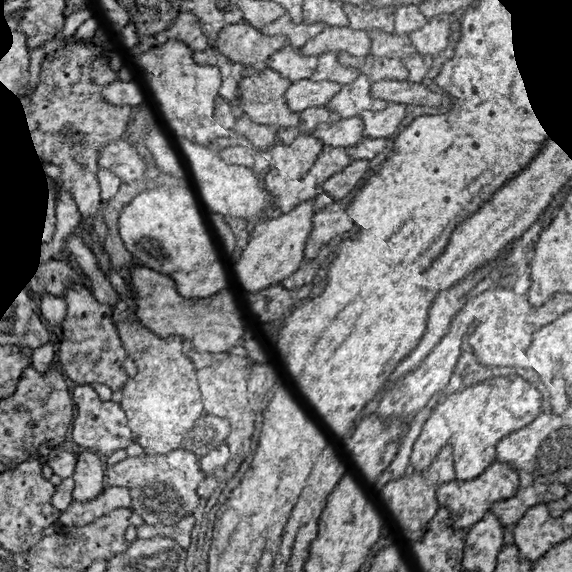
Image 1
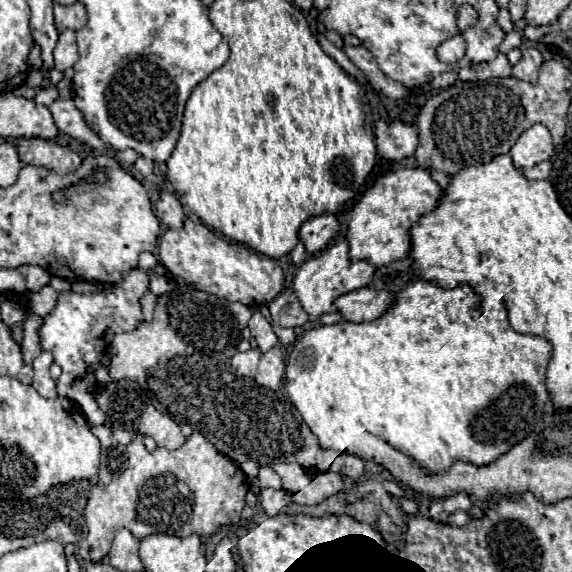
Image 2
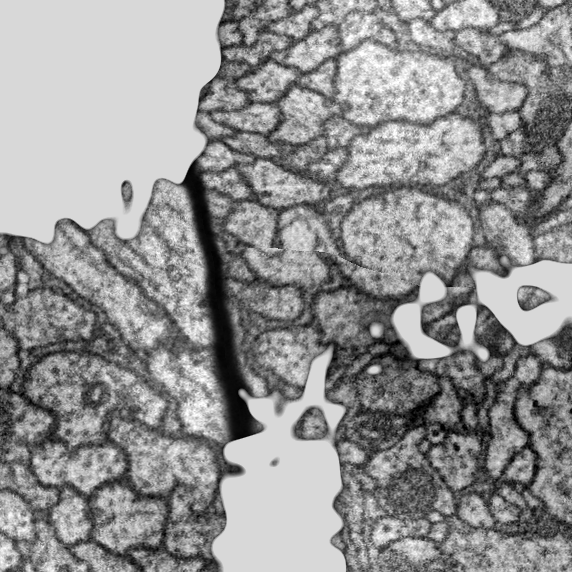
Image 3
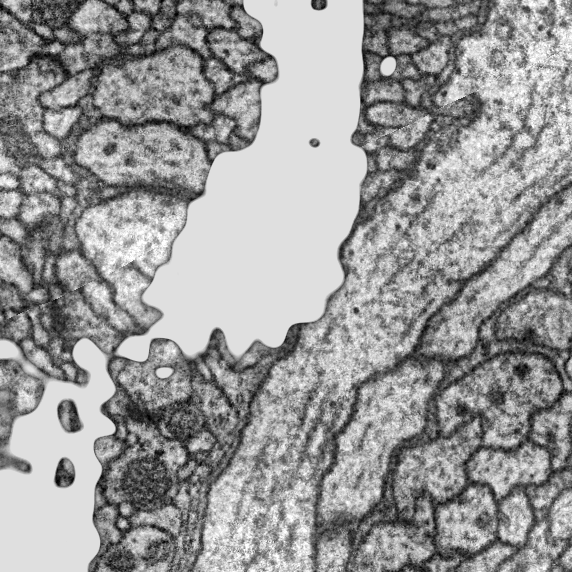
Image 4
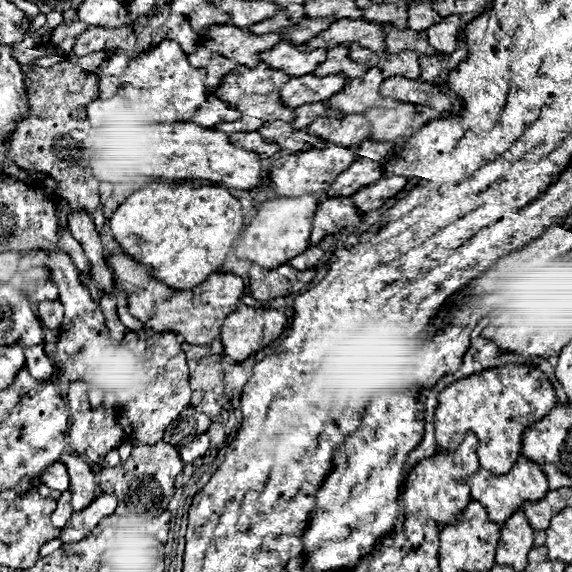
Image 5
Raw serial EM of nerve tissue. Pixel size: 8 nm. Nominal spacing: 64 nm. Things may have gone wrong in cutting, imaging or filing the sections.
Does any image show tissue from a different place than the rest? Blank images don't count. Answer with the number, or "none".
2

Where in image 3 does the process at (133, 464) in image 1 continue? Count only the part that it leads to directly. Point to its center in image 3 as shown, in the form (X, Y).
(408, 490)

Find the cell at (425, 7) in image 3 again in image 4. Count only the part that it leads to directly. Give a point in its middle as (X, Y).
(148, 0)

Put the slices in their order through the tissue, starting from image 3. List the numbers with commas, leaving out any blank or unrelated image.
3, 4, 5, 1

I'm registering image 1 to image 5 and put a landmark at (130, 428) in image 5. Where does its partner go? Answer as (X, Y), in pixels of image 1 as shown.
(140, 430)

